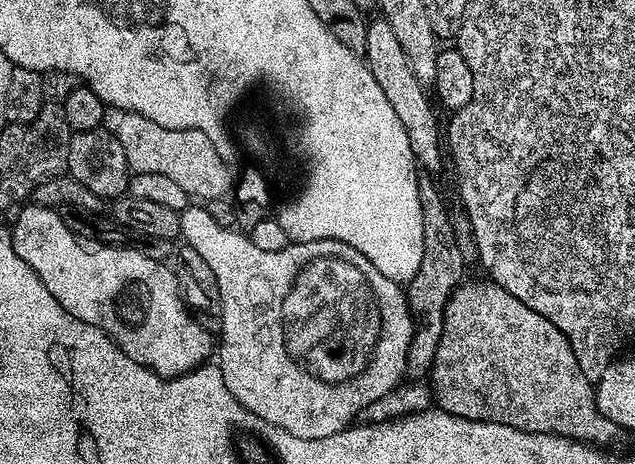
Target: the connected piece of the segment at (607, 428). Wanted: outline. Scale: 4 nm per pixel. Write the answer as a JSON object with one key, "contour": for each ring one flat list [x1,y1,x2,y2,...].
{"contour":[[488,279,470,285,462,283,450,296,431,370,431,397,436,408,444,413,499,423,528,433,550,433,597,447,612,446,609,444,619,436,617,425,599,411,594,382,583,375,579,359,575,359,575,351,571,351,571,343,563,331,551,319,543,319,539,311,531,311,527,303,519,303,511,291,503,291,503,287]]}

